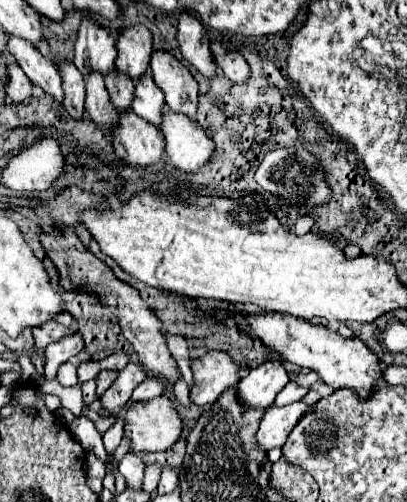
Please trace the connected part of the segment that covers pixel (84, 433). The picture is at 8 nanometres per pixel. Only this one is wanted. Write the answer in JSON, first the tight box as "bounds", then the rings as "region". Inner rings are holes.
{"bounds":[71,415,107,463],"region":[[[79,415],[73,425],[71,425],[71,431],[79,437],[79,443],[85,447],[85,449],[93,449],[93,453],[105,463],[107,461],[107,451],[103,449],[103,443],[101,443],[101,435],[97,433],[93,421],[89,421],[87,417]]]}

